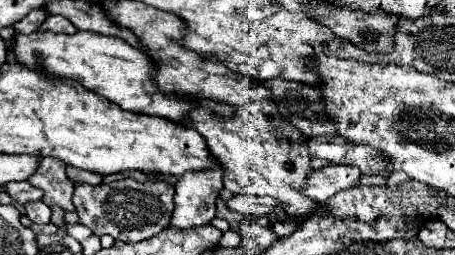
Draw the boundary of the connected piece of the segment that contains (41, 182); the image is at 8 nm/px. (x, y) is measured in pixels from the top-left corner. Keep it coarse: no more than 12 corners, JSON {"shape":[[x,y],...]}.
{"shape":[[42,158],[28,182],[44,190],[46,206],[74,210],[66,164]]}

